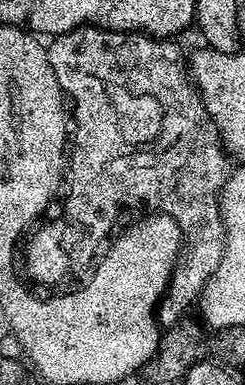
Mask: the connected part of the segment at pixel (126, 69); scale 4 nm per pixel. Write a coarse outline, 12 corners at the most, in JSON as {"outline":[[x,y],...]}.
{"outline":[[55,35],[73,219],[170,211],[176,326],[216,273],[226,148],[173,38]]}

